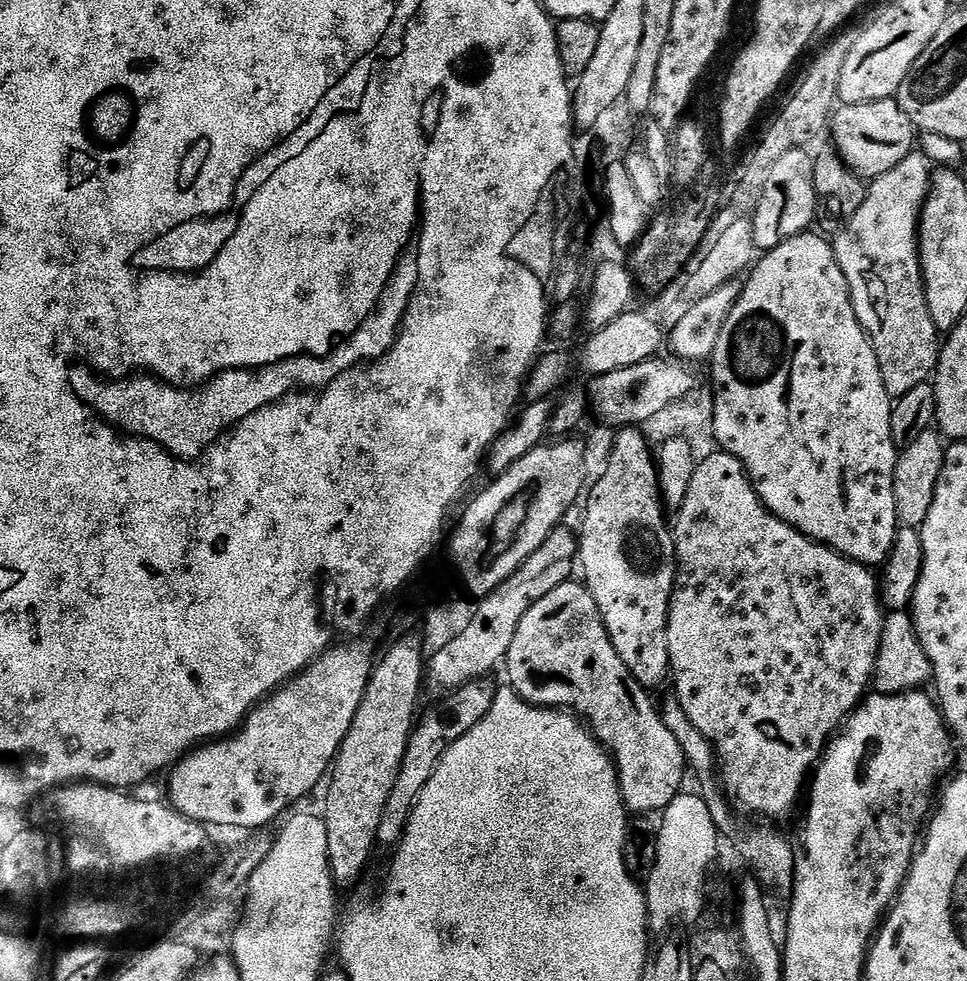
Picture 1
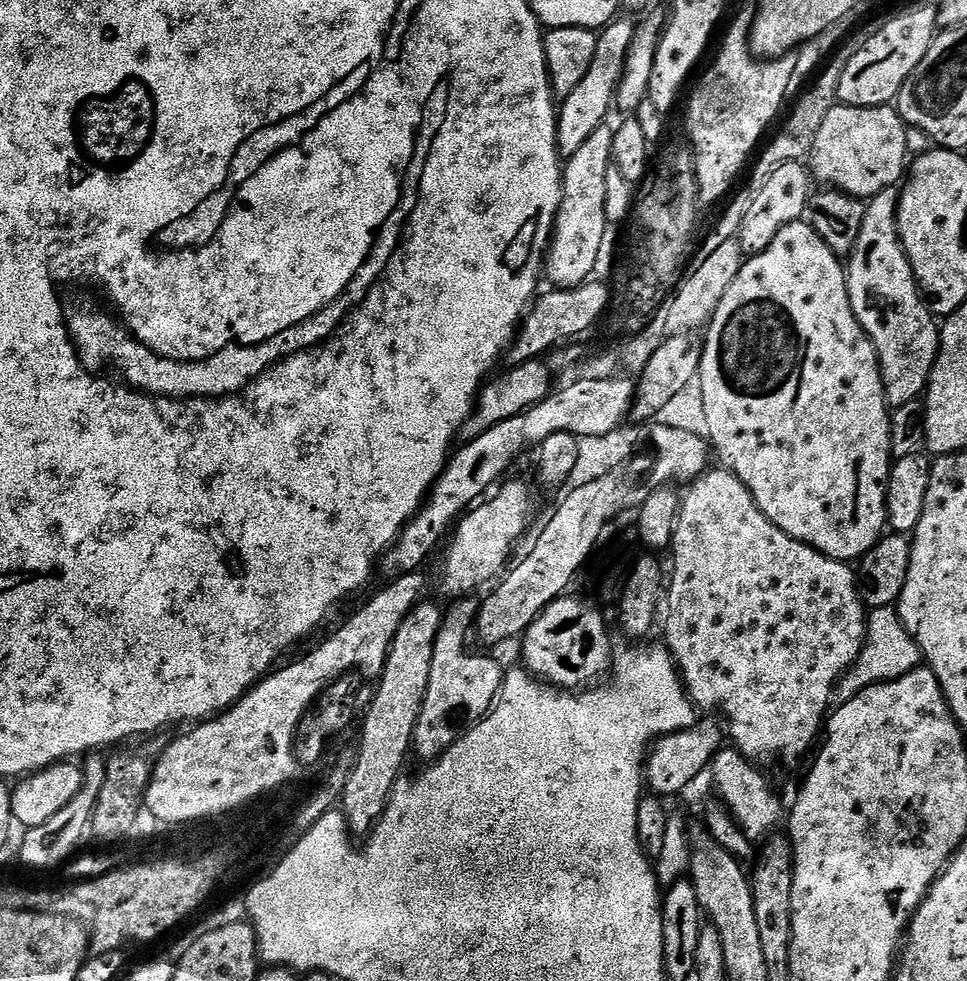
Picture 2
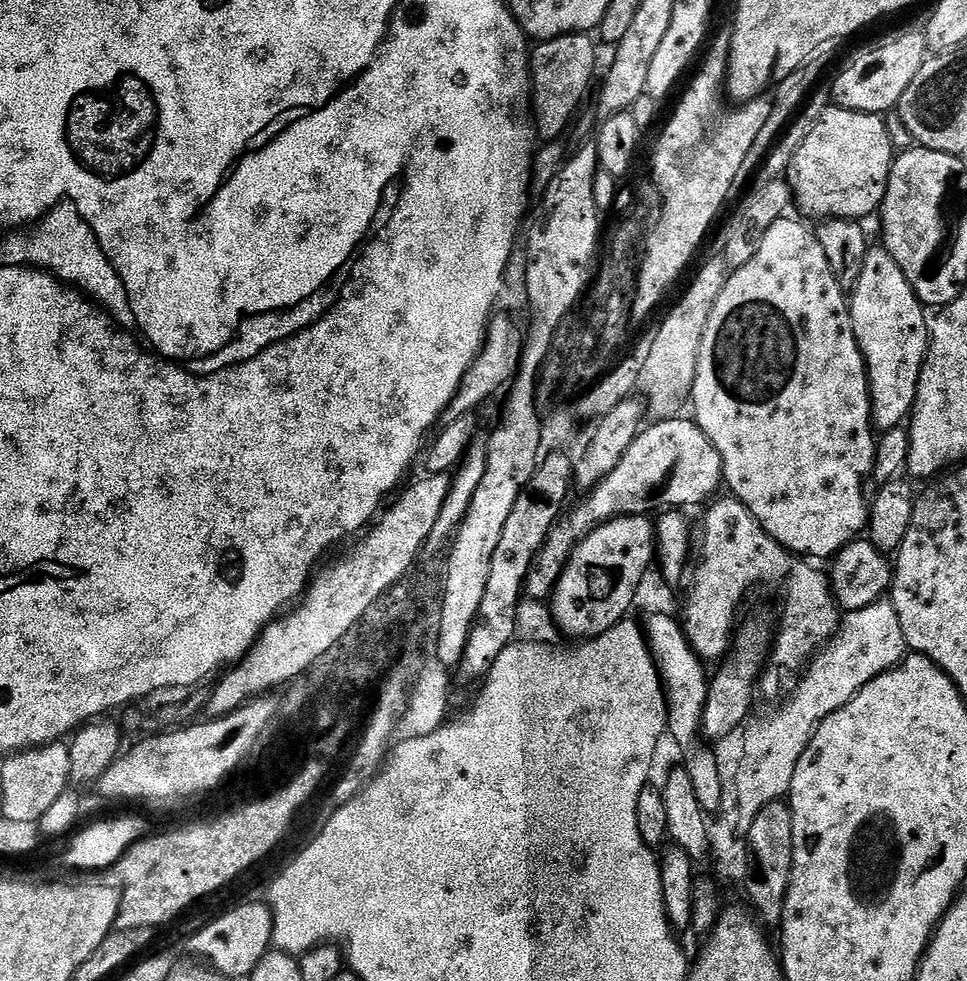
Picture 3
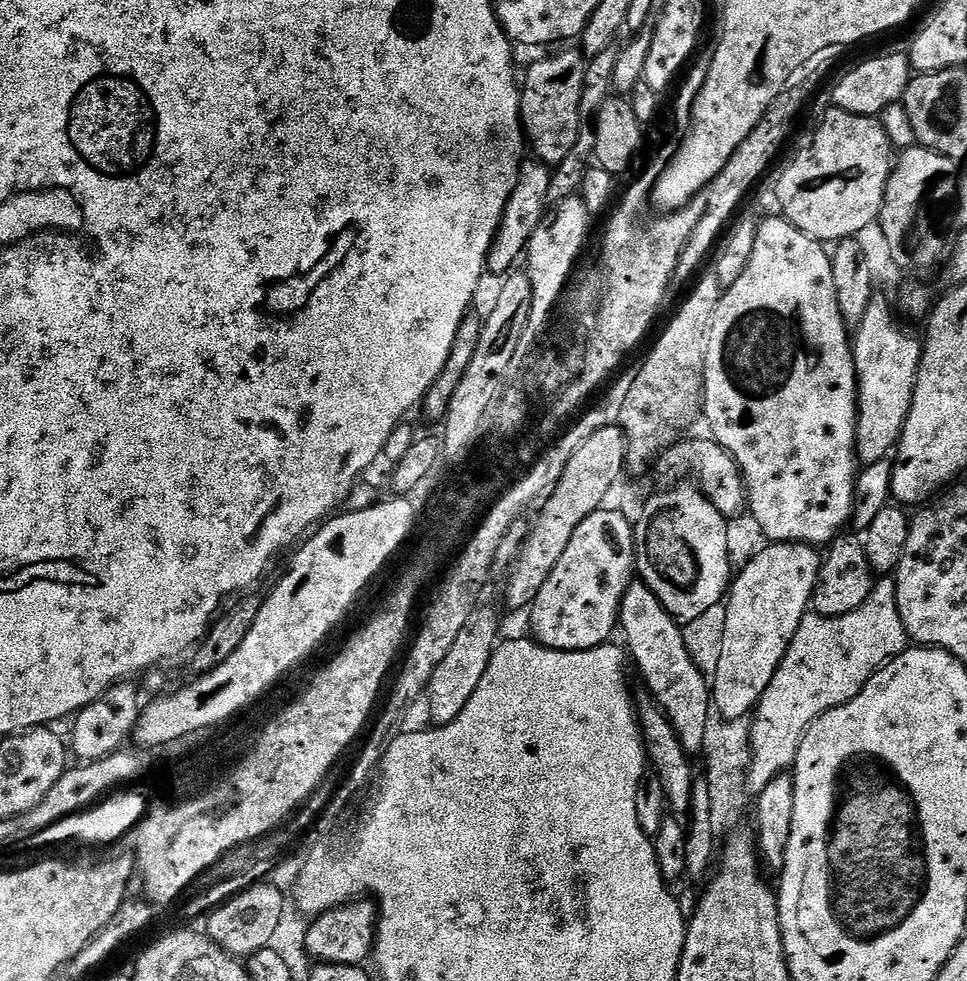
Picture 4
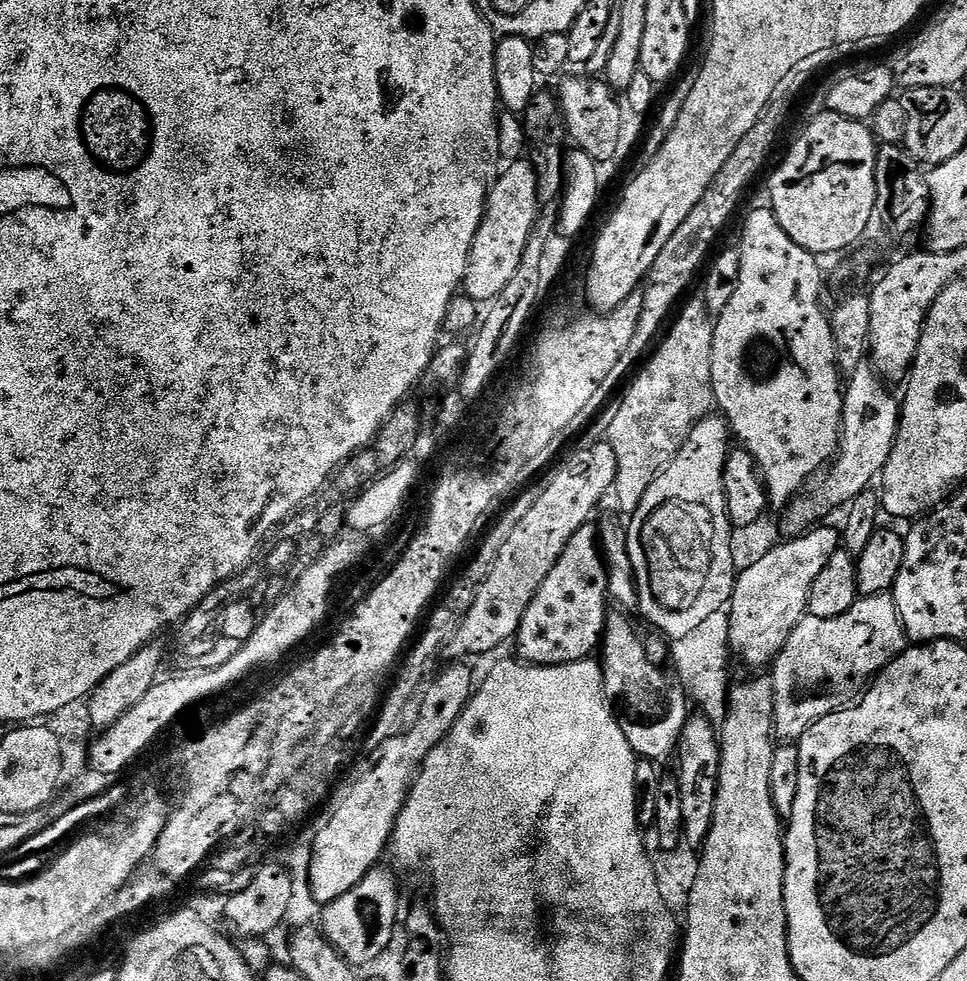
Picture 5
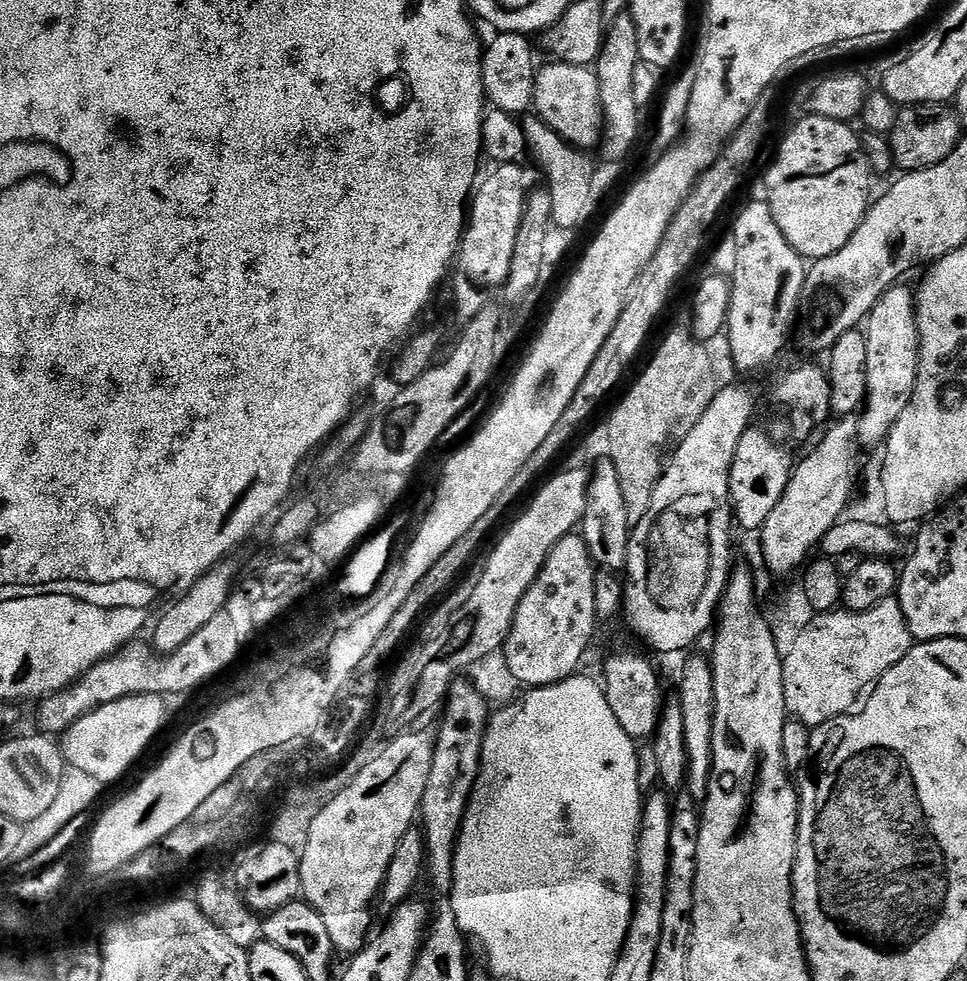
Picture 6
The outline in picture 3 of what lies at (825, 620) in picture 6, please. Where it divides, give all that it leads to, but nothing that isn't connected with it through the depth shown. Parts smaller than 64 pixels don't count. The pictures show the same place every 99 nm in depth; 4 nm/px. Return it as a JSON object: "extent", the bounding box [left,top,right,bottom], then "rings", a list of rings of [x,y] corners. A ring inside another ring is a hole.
{"extent":[732,599,906,833],"rings":[[[891,599],[879,600],[862,610],[849,612],[841,619],[836,635],[812,657],[802,678],[795,681],[797,684],[792,697],[772,717],[753,719],[743,729],[745,751],[738,772],[732,781],[732,787],[742,798],[740,816],[744,820],[743,833],[747,833],[752,828],[754,818],[765,806],[783,801],[791,793],[798,758],[802,758],[810,738],[816,733],[816,727],[830,714],[834,714],[834,710],[846,706],[846,702],[850,702],[862,690],[862,686],[866,686],[874,678],[895,668],[905,655],[906,645],[902,634],[902,622],[898,618],[898,610],[894,610]]]}

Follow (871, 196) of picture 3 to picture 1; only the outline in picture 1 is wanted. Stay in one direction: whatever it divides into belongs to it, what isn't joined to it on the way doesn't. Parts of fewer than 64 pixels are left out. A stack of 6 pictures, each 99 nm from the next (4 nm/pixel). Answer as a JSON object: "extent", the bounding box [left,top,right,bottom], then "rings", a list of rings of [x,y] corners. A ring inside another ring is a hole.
{"extent":[830,99,918,178],"rings":[[[895,99],[891,100],[867,100],[861,104],[844,104],[835,109],[830,121],[830,134],[835,151],[846,162],[846,166],[858,173],[862,178],[875,178],[886,174],[886,170],[894,170],[902,158],[906,158],[914,151],[914,145],[918,140],[917,129],[912,127],[912,119],[903,112]]]}

